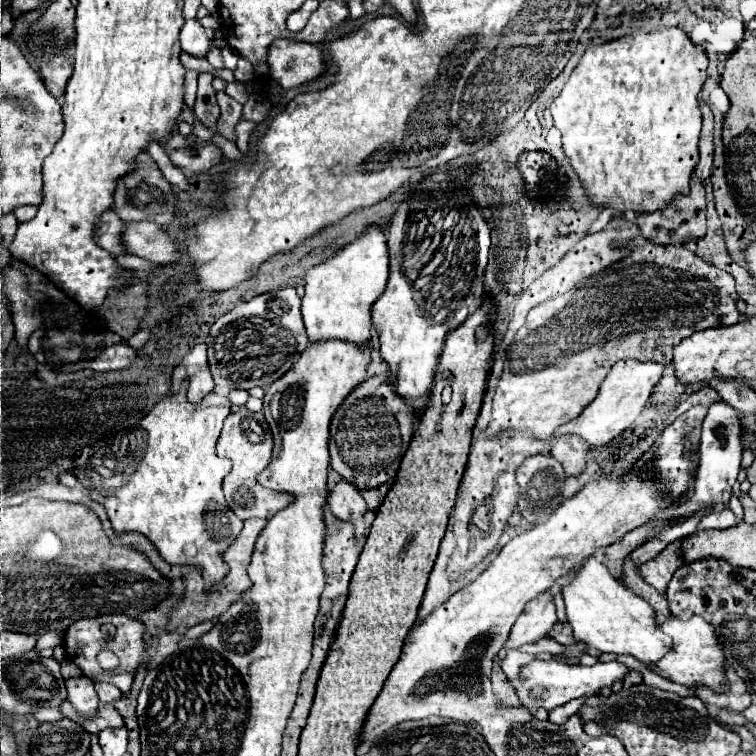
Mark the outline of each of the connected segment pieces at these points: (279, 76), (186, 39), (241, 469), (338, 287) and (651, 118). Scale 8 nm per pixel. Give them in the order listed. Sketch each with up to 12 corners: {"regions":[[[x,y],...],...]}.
{"regions":[[[276,39],[270,77],[284,89],[326,73],[322,49]],[[198,19],[180,31],[182,51],[204,57],[210,39]],[[240,407],[224,419],[216,455],[232,461],[228,507],[242,521],[288,505],[256,481],[270,463],[262,413]],[[380,227],[306,273],[308,339],[368,345],[388,283]],[[678,27],[588,47],[550,111],[614,215],[688,195],[708,57]]]}

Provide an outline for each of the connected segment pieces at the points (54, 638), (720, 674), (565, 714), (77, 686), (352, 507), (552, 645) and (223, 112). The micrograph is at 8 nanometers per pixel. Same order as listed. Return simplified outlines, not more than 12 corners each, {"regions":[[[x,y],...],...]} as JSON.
{"regions":[[[44,633],[36,641],[36,649],[60,645],[60,633]],[[698,615],[662,623],[674,647],[656,663],[682,685],[728,691],[716,631]],[[584,695],[552,709],[552,723],[566,723],[589,695]],[[86,675],[66,679],[68,701],[94,715],[98,695]],[[344,479],[332,483],[328,507],[364,537],[368,507]],[[545,637],[523,645],[520,651],[532,655],[566,652],[566,646]],[[216,93],[220,105],[218,133],[236,141],[242,105],[226,93]]]}

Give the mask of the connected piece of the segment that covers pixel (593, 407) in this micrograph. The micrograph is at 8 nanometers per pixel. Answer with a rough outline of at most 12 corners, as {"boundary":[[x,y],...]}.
{"boundary":[[618,361],[598,397],[554,439],[590,447],[620,437],[646,407],[664,365]]}

